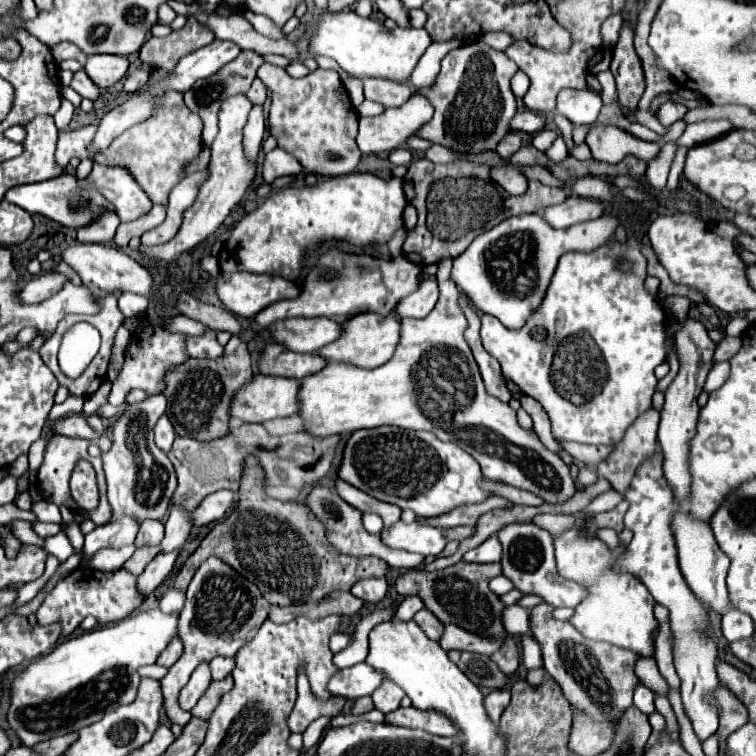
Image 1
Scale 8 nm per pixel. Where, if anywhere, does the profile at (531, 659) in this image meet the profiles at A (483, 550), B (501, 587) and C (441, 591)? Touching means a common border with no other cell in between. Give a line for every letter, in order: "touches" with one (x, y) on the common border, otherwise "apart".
A: apart
B: apart
C: touches (519, 649)

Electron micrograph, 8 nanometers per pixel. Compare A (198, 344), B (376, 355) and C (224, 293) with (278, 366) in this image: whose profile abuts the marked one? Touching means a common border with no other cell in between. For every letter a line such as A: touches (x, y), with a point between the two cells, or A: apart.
A: apart
B: touches (321, 356)
C: apart

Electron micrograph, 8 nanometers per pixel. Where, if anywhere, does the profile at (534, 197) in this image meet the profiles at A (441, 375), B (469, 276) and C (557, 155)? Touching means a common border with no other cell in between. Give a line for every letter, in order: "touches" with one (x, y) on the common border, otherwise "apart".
A: touches (443, 258)
B: touches (493, 225)
C: apart

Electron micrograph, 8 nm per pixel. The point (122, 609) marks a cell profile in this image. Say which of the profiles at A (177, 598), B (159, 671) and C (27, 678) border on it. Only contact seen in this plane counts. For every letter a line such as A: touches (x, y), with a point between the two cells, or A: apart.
A: apart
B: apart
C: touches (120, 620)

